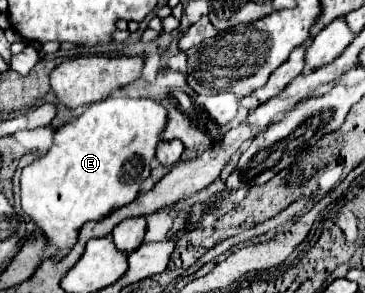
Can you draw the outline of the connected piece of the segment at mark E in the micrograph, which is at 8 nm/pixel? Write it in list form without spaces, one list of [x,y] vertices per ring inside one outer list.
[[[103,98],[89,104],[73,122],[59,126],[51,150],[23,168],[21,206],[57,248],[55,256],[71,248],[85,222],[101,220],[137,198],[141,182],[151,172],[165,124],[165,108],[149,98]]]

